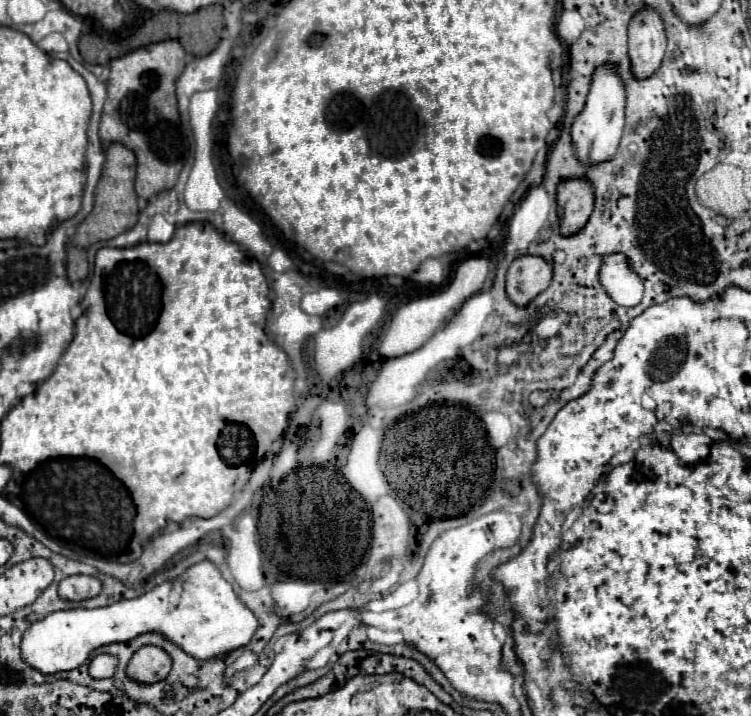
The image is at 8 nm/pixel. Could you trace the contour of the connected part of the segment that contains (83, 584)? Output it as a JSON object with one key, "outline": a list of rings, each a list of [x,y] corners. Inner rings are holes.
{"outline":[[[71,575],[59,583],[59,595],[69,601],[85,601],[97,597],[103,589],[103,583],[91,575]]]}

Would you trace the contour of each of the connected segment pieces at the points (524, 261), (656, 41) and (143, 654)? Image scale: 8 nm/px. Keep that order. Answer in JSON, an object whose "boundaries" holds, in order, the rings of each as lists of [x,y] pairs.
{"boundaries":[[[[521,255],[509,265],[509,271],[507,271],[507,295],[517,305],[527,305],[535,295],[539,295],[541,291],[545,291],[549,287],[551,277],[553,277],[553,263],[551,261],[547,261],[545,257],[539,257],[539,255]]],[[[643,7],[629,23],[629,57],[635,69],[635,77],[649,77],[661,65],[665,55],[667,37],[661,15]]],[[[145,645],[135,651],[127,665],[127,675],[141,683],[157,683],[163,681],[171,671],[171,657],[163,647]]]]}

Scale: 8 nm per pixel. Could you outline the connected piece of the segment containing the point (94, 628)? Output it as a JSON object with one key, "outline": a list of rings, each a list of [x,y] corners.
{"outline":[[[201,561],[191,565],[185,573],[181,573],[173,581],[165,581],[151,591],[147,591],[141,597],[135,599],[125,599],[117,601],[105,607],[95,607],[95,609],[69,609],[69,611],[55,611],[49,613],[47,617],[35,621],[23,635],[21,641],[21,653],[23,659],[39,669],[41,673],[57,673],[57,671],[71,671],[79,667],[83,661],[89,659],[91,651],[95,651],[101,645],[117,643],[117,641],[131,641],[133,637],[141,633],[163,633],[171,641],[175,641],[183,651],[191,653],[195,659],[211,659],[211,657],[221,657],[223,653],[229,653],[237,647],[243,647],[251,641],[251,637],[257,631],[257,617],[243,601],[237,597],[233,591],[231,583],[227,583],[221,575],[221,571],[211,563],[211,561]]]}

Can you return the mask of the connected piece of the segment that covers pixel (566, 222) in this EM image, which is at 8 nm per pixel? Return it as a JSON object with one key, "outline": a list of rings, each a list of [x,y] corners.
{"outline":[[[565,179],[559,183],[557,187],[557,215],[561,221],[561,233],[563,235],[571,235],[575,231],[579,231],[591,211],[593,211],[593,203],[595,203],[595,193],[593,193],[593,185],[587,179]]]}

